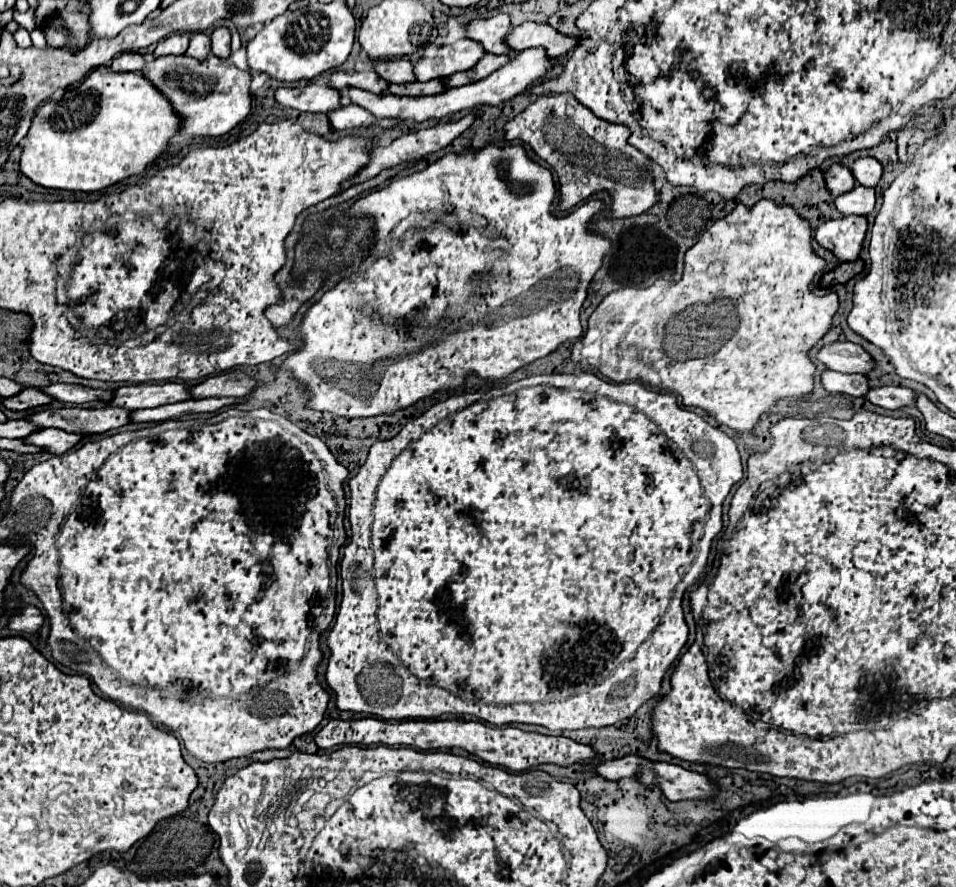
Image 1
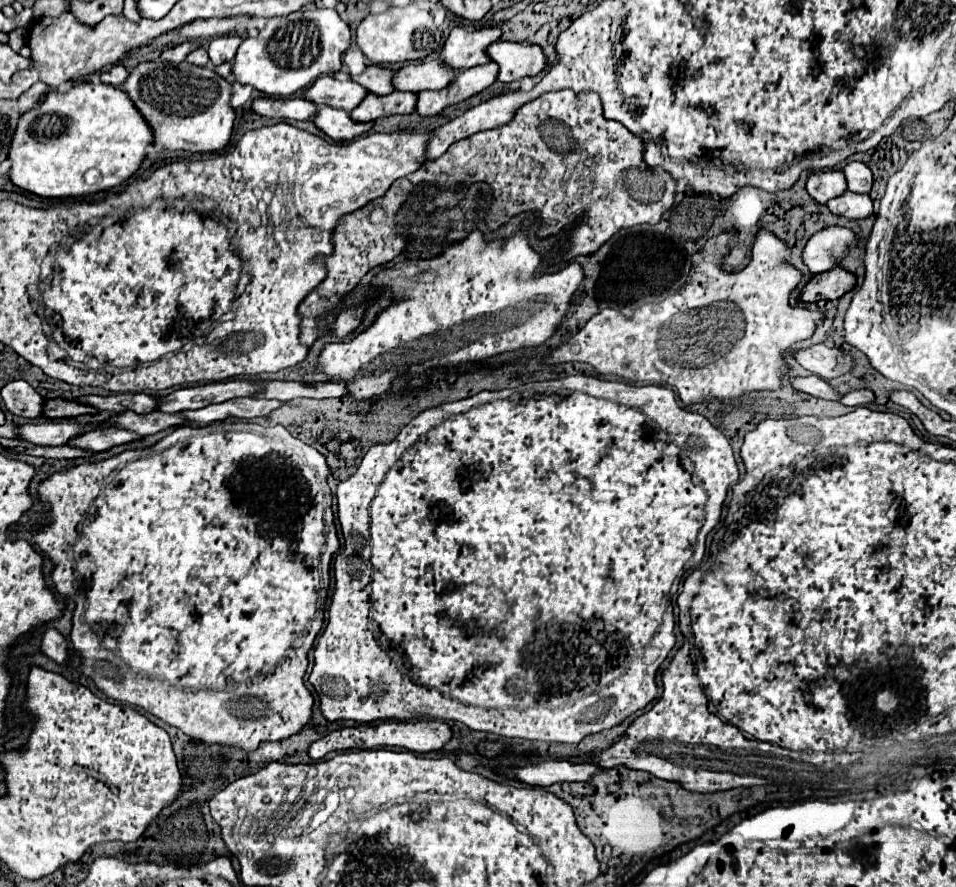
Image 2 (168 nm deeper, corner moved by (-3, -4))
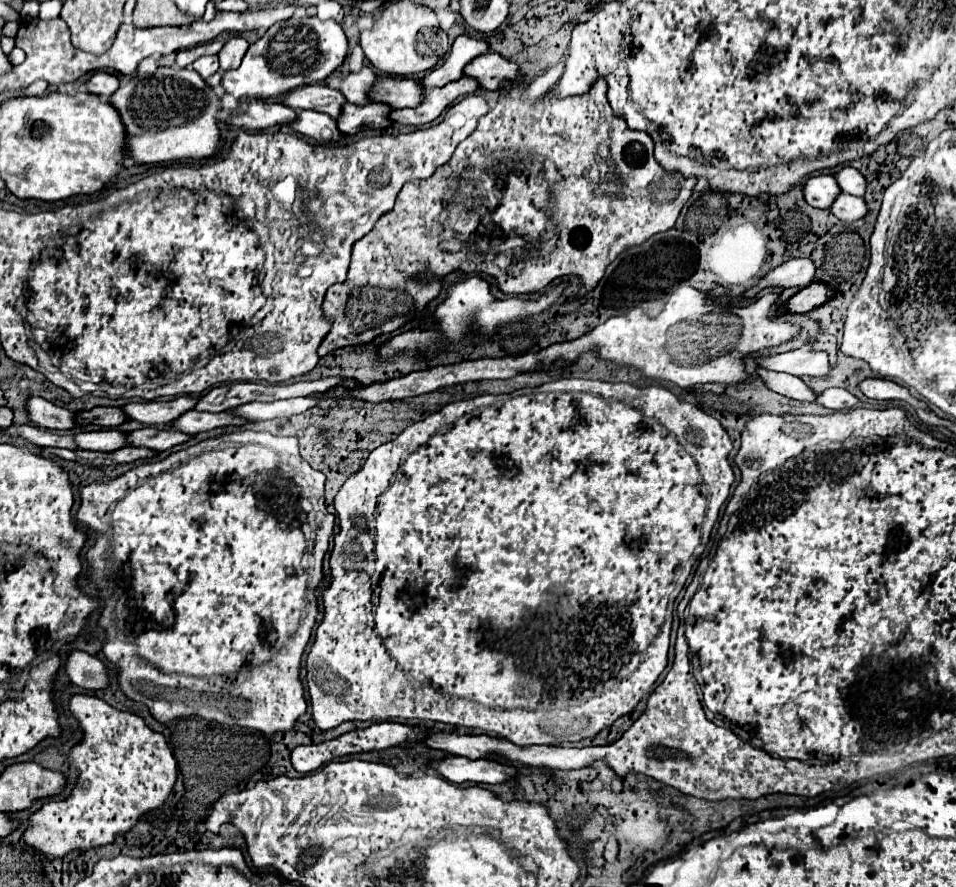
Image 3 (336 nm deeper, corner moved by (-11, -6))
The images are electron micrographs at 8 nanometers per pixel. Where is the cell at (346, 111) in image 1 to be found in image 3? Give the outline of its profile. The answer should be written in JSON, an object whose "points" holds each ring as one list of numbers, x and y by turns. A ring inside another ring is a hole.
{"points":[[299,110,297,118,289,122,289,126,303,134,309,136,317,142,337,142,341,138,341,132,337,130,337,124,333,118,327,114,317,114,313,110]]}

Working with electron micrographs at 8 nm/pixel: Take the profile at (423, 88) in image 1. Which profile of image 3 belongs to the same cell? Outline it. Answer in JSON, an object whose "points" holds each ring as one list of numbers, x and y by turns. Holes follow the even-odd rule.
{"points":[[345,102,337,118,337,128,341,134,357,134,361,128,373,128,373,130,387,128,393,122,389,122,385,114,389,114,389,106,377,106,375,102,355,106]]}

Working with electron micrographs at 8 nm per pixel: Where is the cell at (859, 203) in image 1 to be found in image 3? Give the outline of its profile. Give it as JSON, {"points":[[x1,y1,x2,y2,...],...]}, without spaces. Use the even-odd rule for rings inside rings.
{"points":[[841,192,833,206,831,206,831,212,843,220,843,222,855,222,859,218,863,218,867,214,867,206,865,206,865,200,859,198,859,196,849,196,845,192]]}

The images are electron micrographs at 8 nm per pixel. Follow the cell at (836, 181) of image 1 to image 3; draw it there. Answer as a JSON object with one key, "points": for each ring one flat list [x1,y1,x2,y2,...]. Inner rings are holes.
{"points":[[819,174,819,176,811,176,805,186,803,186,803,194,805,194,805,202,813,208,829,208,833,204,833,198,841,192,841,188,837,186,835,178,829,174]]}

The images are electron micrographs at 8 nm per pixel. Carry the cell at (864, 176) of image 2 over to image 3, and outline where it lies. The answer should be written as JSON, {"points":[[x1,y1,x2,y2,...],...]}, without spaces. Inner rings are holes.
{"points":[[843,166,835,174,835,180,837,180,839,188,847,194,853,194,853,196,863,196,865,194,865,178,859,170,855,170,851,166]]}

